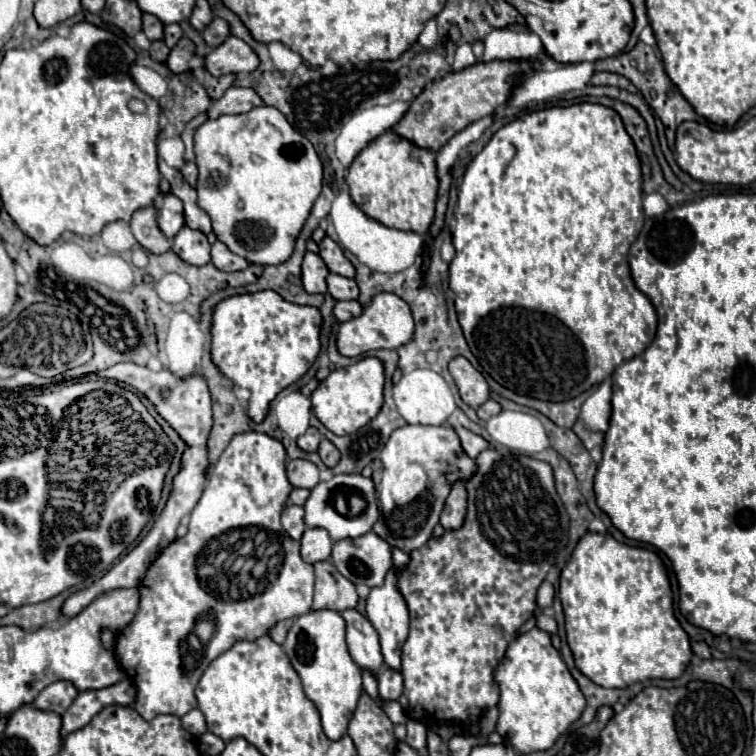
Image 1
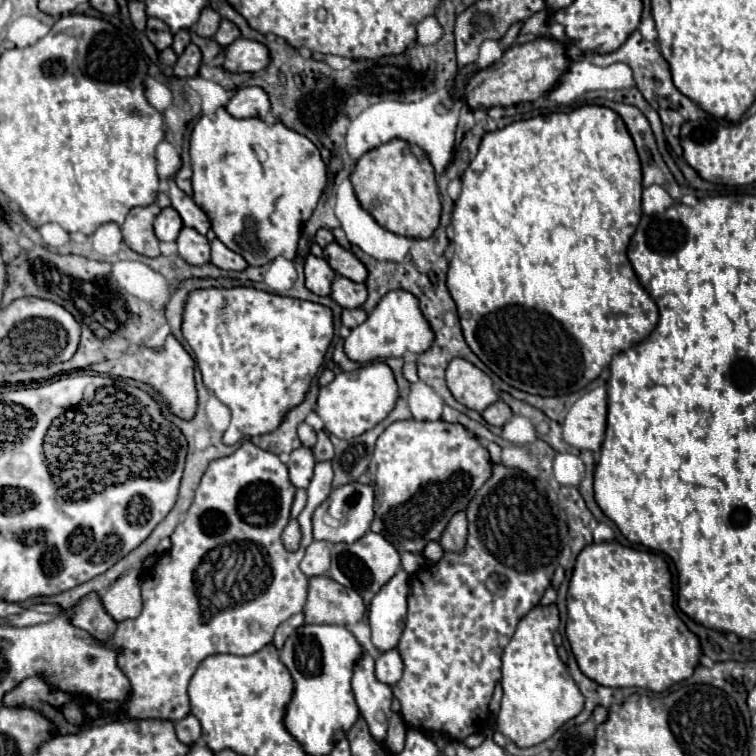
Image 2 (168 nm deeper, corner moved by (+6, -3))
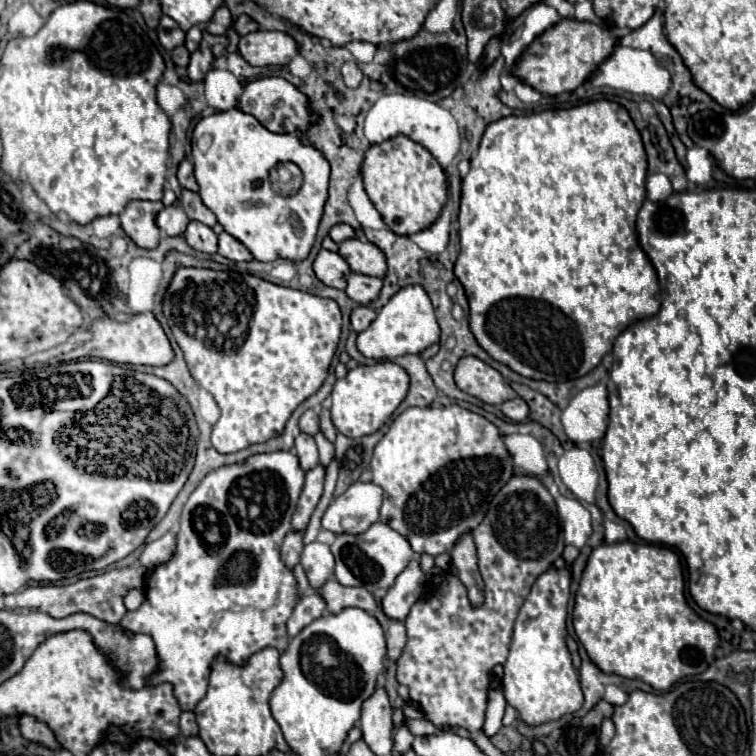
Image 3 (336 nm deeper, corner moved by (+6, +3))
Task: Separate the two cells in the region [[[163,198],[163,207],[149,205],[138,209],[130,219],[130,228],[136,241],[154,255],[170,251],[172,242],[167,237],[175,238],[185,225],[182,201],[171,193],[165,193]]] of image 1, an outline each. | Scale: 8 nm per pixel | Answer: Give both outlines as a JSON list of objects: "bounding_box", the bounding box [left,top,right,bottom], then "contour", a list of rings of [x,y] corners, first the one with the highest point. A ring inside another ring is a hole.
[{"bounding_box":[157,193,185,238],"contour":[[[165,193],[163,198],[165,198],[163,207],[161,205],[158,207],[157,223],[165,237],[175,238],[177,232],[185,225],[183,204],[171,193]]]},{"bounding_box":[130,205,172,255],"contour":[[[149,205],[149,207],[138,209],[130,219],[130,228],[141,247],[154,255],[162,255],[170,251],[172,242],[159,229],[157,216],[157,205]]]}]

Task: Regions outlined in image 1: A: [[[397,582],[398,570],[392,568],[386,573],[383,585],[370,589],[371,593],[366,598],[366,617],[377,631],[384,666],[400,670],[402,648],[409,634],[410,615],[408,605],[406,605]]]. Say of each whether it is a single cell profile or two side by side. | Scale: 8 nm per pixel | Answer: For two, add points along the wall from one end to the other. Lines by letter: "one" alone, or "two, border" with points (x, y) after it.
A: one

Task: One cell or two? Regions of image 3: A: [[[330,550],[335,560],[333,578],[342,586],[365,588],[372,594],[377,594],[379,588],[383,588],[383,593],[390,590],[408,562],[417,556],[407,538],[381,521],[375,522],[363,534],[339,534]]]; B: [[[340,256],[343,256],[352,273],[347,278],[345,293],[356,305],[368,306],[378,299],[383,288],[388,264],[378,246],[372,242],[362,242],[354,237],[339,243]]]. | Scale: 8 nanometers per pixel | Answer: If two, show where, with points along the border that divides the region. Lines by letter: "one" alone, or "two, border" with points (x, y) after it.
A: one
B: two, border (352, 272), (366, 273), (382, 279)

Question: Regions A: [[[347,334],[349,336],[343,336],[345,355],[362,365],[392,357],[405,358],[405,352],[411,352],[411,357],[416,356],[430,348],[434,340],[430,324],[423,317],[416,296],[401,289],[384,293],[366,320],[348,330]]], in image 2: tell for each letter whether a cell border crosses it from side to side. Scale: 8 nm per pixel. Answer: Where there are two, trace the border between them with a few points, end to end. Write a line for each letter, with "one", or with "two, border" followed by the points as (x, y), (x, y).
A: one

